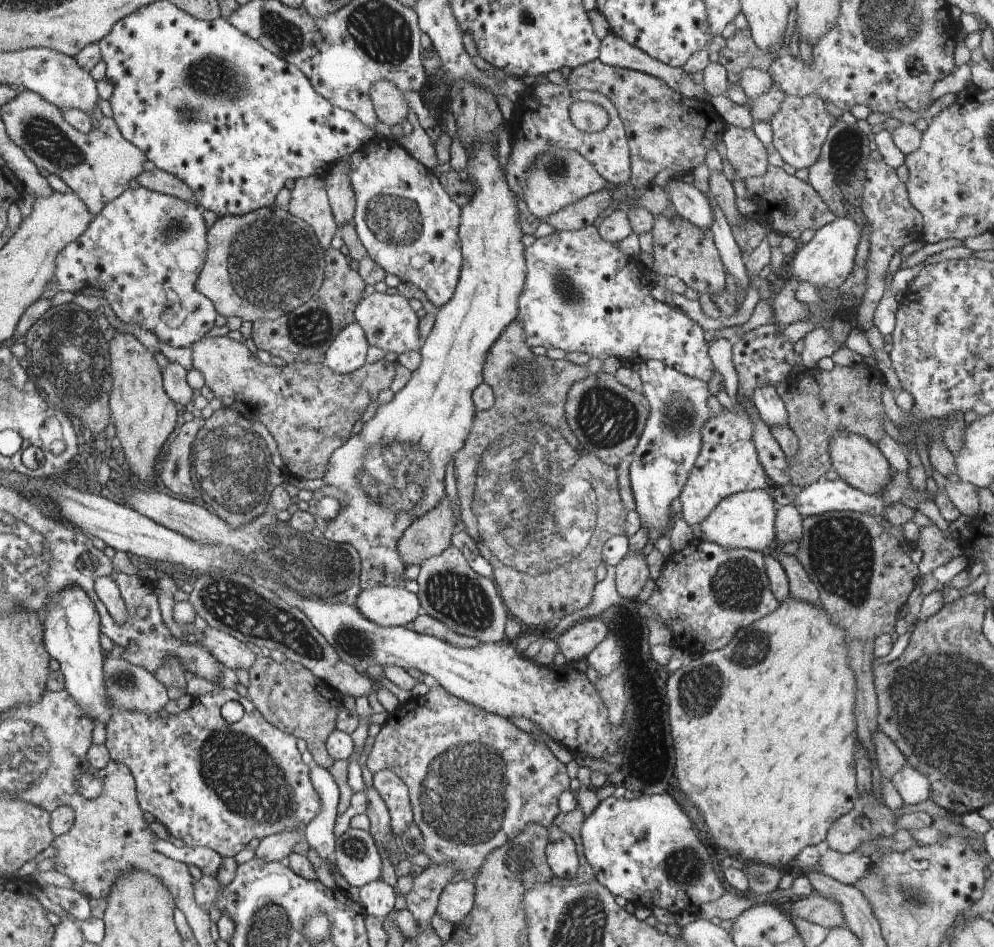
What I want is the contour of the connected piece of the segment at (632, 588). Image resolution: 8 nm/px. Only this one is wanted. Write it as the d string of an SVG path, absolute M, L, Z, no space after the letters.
M643 549L630 552L616 567L616 589L622 599L638 600L650 584L650 564L646 563Z

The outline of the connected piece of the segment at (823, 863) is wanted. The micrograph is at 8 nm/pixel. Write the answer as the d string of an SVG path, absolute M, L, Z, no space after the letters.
M827 847L822 848L818 870L846 886L855 885L864 877L872 860L860 851L842 854Z

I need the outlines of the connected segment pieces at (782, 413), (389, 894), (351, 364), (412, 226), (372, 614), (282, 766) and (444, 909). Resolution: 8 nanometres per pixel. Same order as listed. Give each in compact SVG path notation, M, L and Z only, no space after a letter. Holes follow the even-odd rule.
M764 386L753 391L753 404L762 416L762 420L770 426L787 426L789 423L788 406L784 406L782 398L778 398L774 386Z
M379 879L359 889L359 904L364 908L366 916L386 919L394 910L395 901L398 897L393 887Z
M355 322L350 324L349 327L345 327L341 332L338 332L337 339L334 340L333 344L330 344L330 349L326 352L324 364L338 374L352 373L365 366L369 348L365 330L362 329L360 324Z
M374 140L347 159L356 194L353 224L360 242L387 274L415 284L440 309L457 291L462 266L461 208L446 194L438 176L417 162L398 142Z
M381 585L365 589L354 607L382 627L405 627L423 613L421 598L402 586Z
M221 689L220 692L204 694L200 698L193 698L192 706L180 714L167 714L164 712L154 712L154 714L144 714L138 710L117 710L108 716L104 722L106 726L105 746L109 752L111 761L126 765L133 777L136 778L136 792L138 804L144 812L154 815L157 822L162 823L168 829L170 835L182 840L190 848L207 847L218 852L220 857L232 858L244 848L251 848L254 840L264 840L266 836L286 832L288 828L305 828L310 820L321 812L321 798L317 790L314 789L313 780L310 777L310 768L302 762L300 752L296 748L296 738L289 734L284 734L281 729L275 728L272 724L262 717L260 710L253 705L253 702L240 696L234 690ZM236 700L244 707L244 716L230 724L222 718L221 708L226 702ZM179 725L183 725L182 732L178 732Z
M463 876L446 884L441 893L437 914L440 920L446 920L454 928L468 916L476 899L476 884Z

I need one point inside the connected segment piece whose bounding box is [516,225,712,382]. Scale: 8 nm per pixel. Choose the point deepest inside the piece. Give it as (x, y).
(581, 294)

